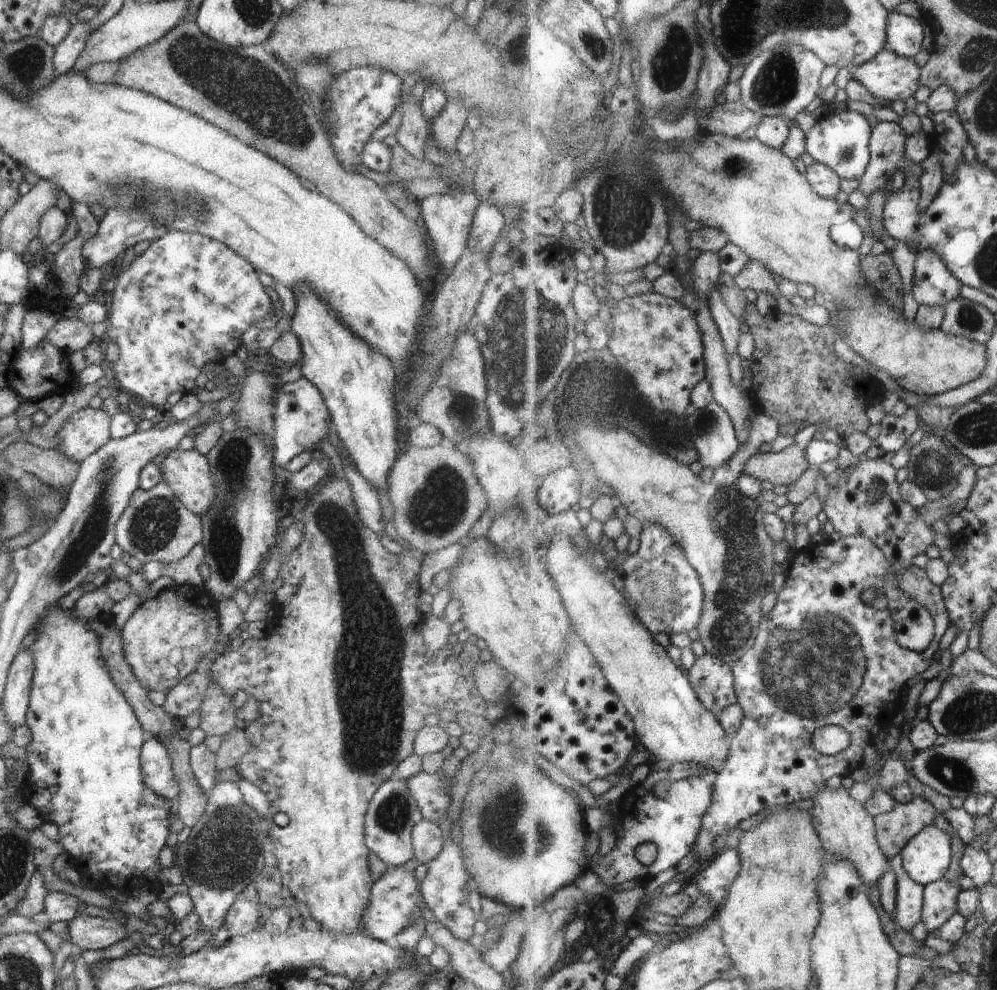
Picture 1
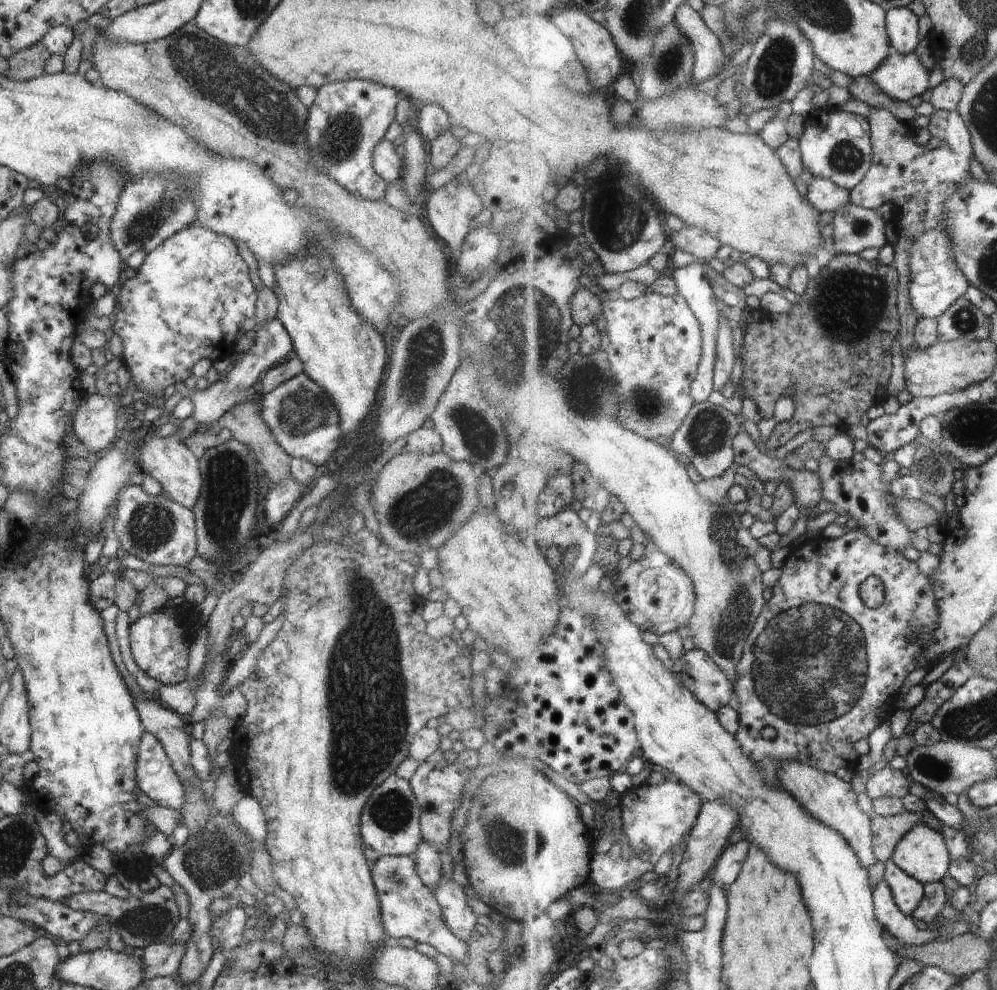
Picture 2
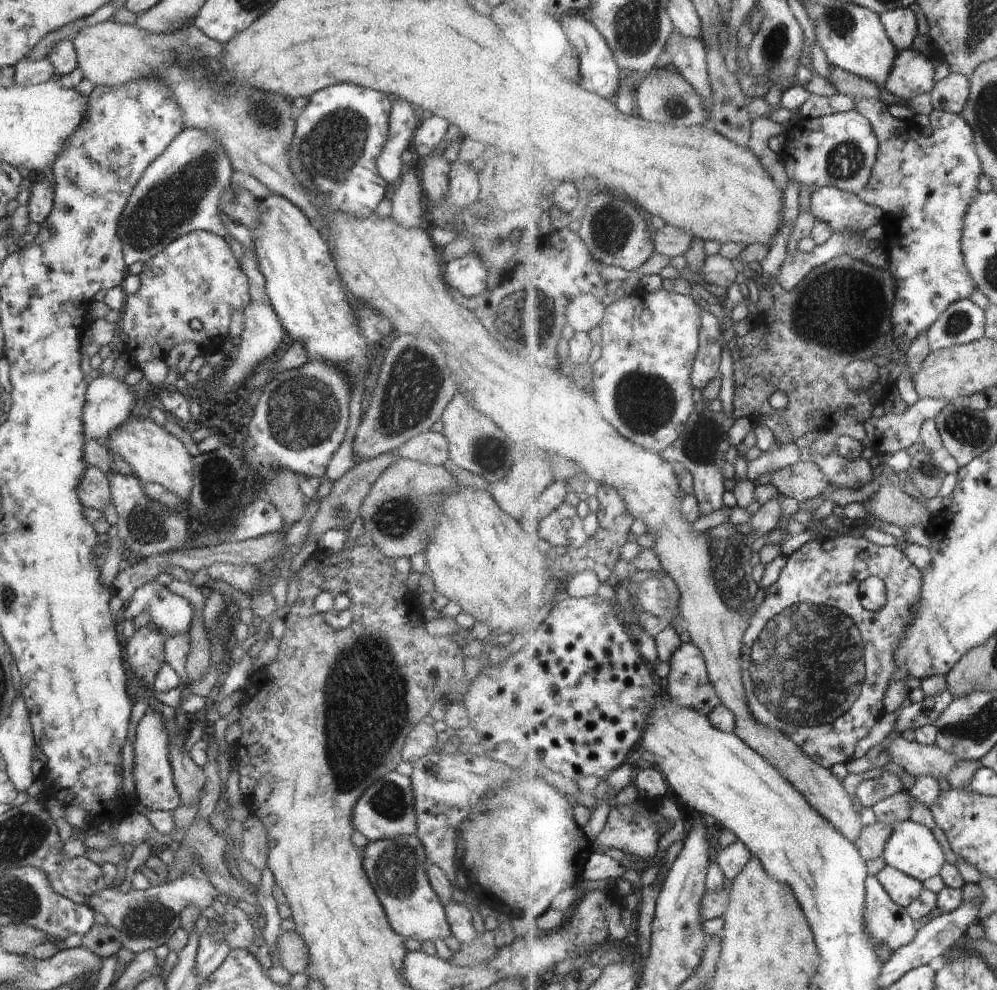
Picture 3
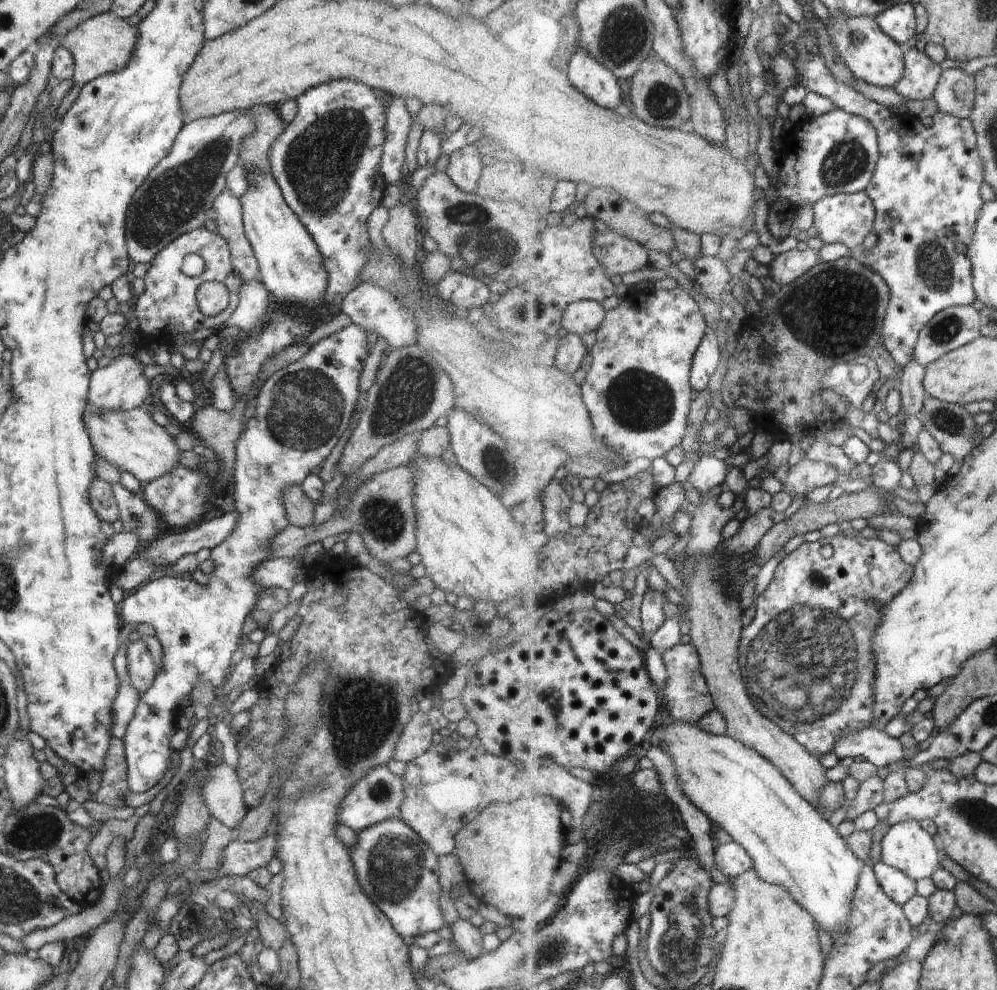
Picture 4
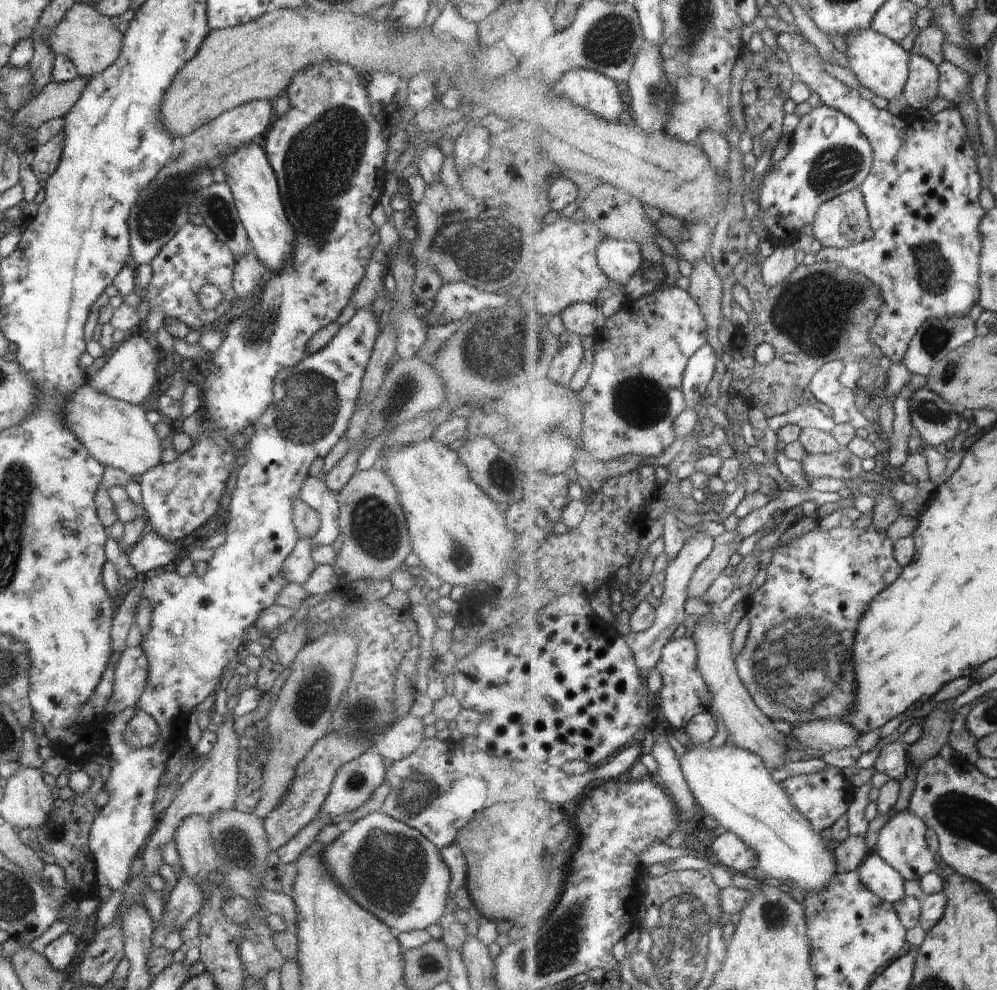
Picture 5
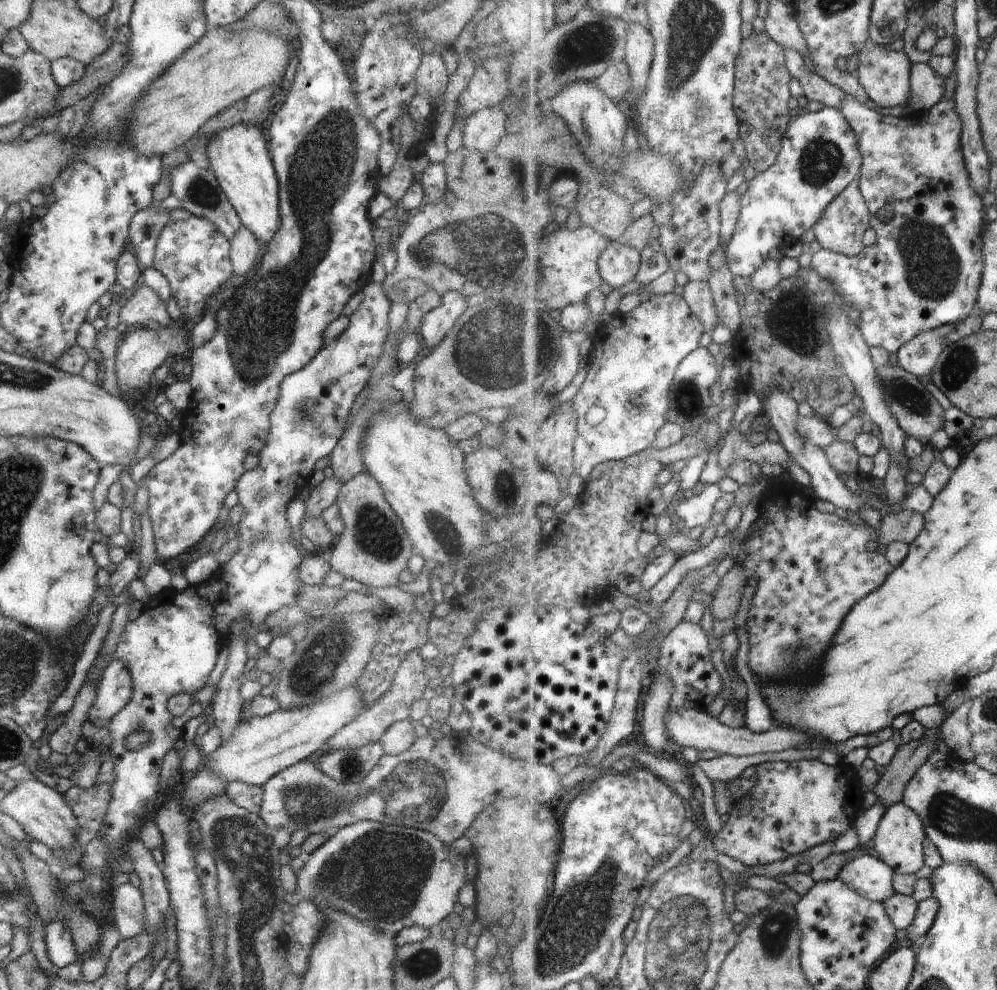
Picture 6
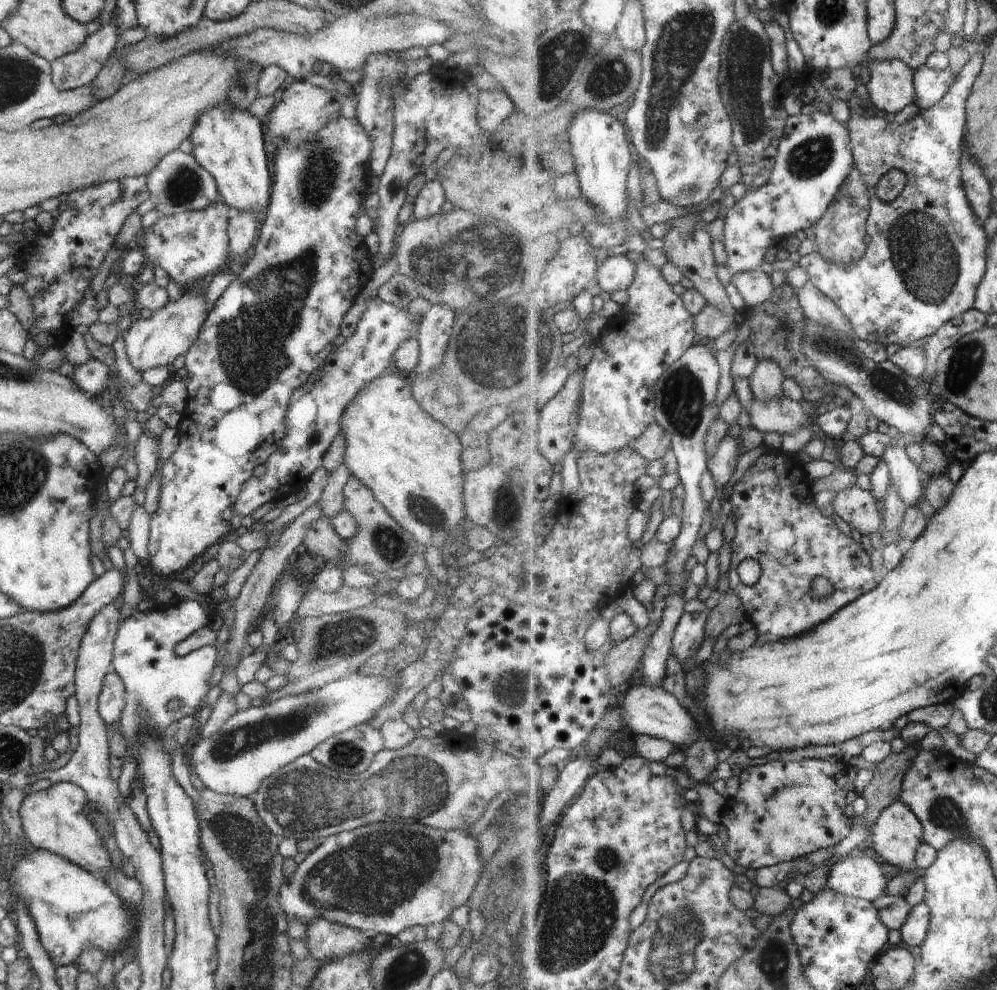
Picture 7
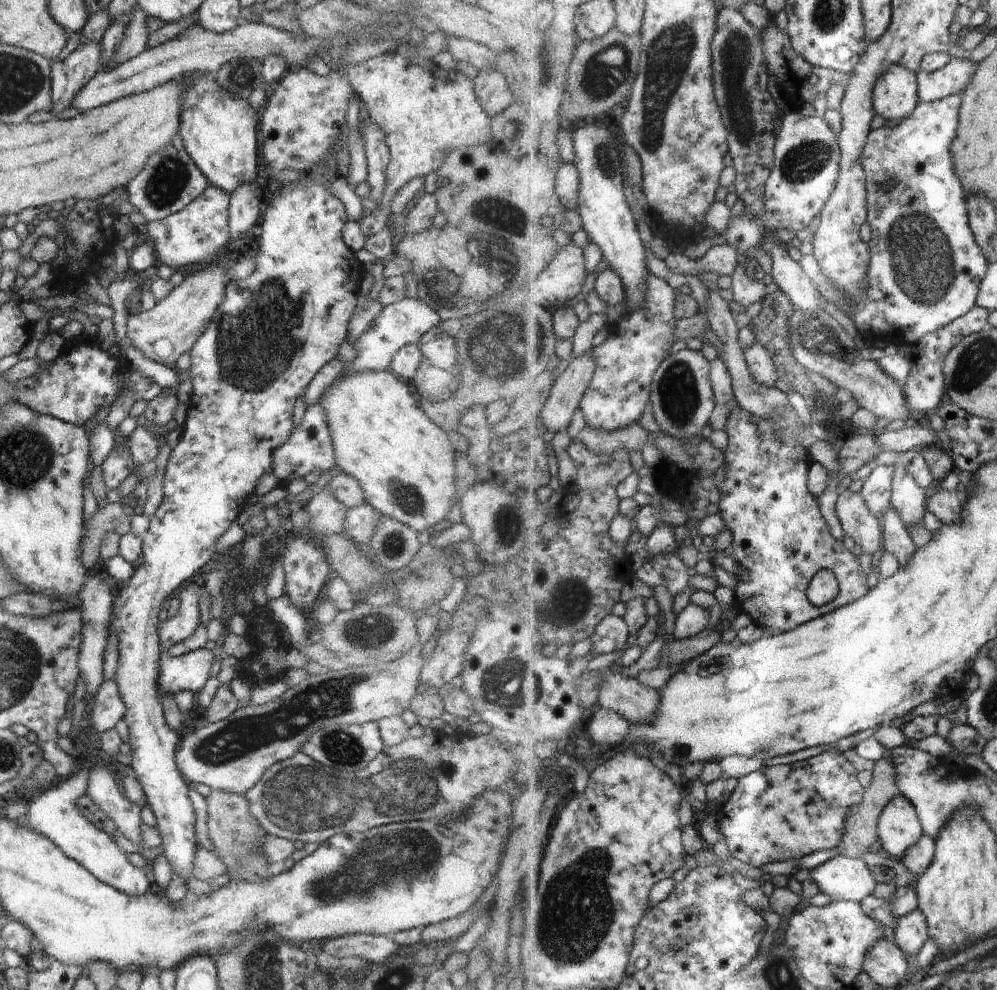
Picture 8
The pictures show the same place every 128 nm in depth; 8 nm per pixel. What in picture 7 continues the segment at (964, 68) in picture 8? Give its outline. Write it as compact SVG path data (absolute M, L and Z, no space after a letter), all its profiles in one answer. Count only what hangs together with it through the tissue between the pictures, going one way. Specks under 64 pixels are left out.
M928 65L915 71L915 85L917 88L917 106L926 110L938 104L951 88L955 86L959 75L952 69L936 70Z

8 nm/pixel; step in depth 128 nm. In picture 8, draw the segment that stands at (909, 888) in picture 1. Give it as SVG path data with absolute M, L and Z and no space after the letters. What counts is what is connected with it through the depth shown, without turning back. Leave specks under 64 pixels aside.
M838 855L811 872L811 880L831 901L862 903L873 896L878 880L862 858Z

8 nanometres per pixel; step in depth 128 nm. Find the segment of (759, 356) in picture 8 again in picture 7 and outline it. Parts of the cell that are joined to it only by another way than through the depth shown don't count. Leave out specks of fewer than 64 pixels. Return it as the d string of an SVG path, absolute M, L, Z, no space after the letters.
M762 359L757 361L749 382L756 397L771 401L784 396L784 379L784 371L776 361Z

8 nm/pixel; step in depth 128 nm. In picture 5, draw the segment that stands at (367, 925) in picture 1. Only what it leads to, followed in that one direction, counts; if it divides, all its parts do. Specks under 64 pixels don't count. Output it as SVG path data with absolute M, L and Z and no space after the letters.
M371 813L326 846L323 864L348 896L378 916L392 932L427 930L445 913L450 869L439 850L418 830L384 813Z

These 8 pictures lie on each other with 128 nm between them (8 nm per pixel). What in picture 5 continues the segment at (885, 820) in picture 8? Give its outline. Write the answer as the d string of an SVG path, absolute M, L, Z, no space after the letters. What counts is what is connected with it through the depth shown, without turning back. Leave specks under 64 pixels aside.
M908 808L890 818L882 828L876 852L899 870L906 880L921 881L928 873L939 871L938 862L928 842L928 829L927 822Z

